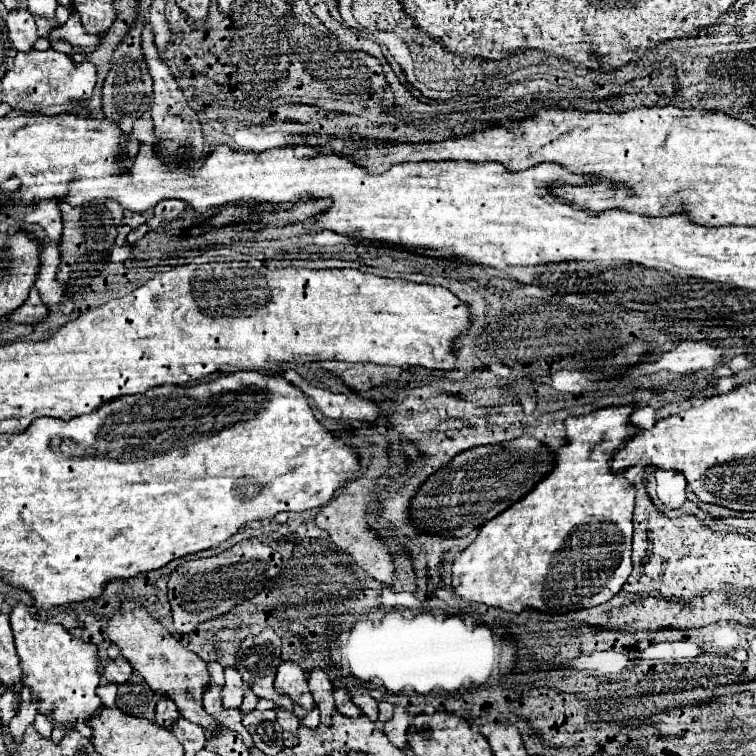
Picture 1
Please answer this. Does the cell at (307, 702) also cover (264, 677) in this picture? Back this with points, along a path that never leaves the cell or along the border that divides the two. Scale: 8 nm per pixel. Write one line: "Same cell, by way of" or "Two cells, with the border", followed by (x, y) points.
Two cells, with the border (283, 660), (278, 667), (276, 678), (274, 679), (274, 687), (276, 691), (289, 695), (295, 705)

